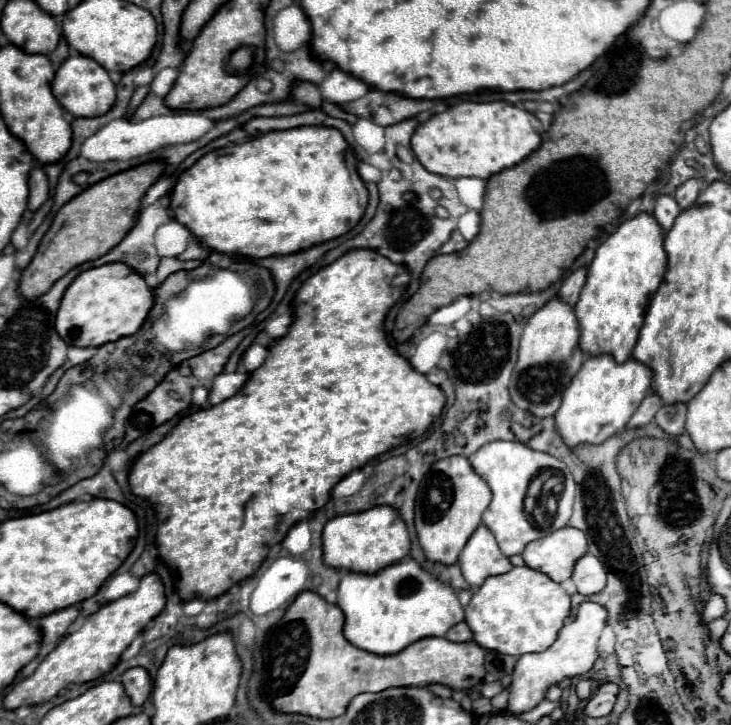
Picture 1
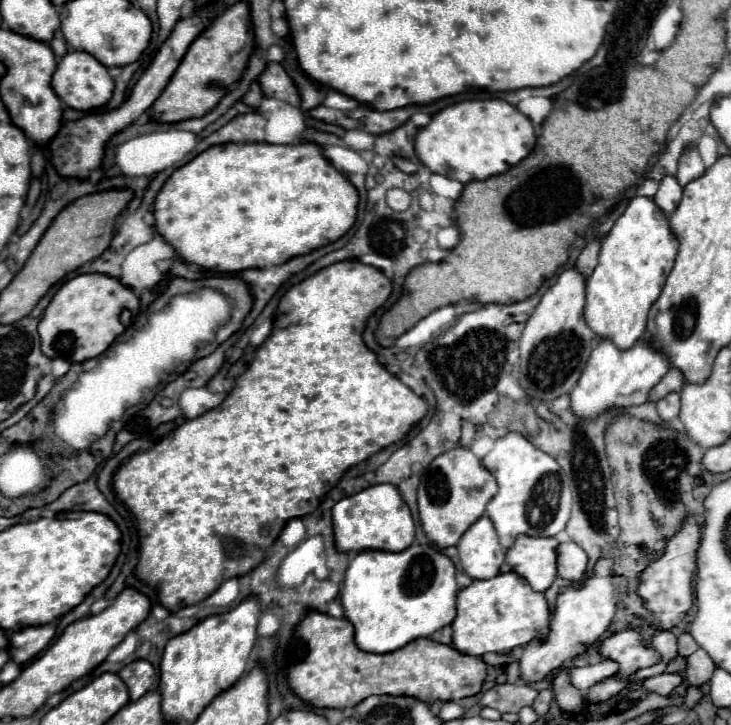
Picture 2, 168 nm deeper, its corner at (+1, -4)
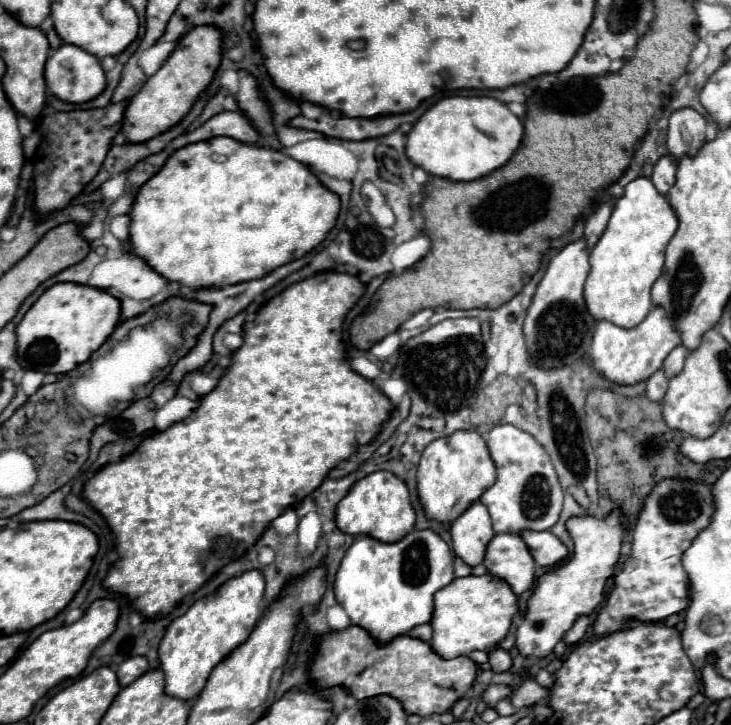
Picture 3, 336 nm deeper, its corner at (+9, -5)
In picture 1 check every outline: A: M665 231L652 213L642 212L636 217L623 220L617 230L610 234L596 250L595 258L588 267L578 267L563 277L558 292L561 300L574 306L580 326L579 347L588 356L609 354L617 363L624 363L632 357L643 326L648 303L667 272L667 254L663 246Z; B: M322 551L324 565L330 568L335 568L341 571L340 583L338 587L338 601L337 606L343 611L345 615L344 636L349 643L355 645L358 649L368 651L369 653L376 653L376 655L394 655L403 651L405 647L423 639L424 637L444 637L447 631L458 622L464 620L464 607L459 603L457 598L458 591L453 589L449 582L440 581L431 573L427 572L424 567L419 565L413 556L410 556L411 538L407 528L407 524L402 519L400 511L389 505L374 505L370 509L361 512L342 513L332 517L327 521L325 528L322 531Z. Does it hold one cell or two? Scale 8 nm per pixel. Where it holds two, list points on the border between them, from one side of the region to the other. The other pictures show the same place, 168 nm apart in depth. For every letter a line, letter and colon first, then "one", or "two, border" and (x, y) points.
A: two, border (588, 267), (584, 285), (574, 306)
B: two, border (409, 556), (407, 555), (396, 562), (382, 566), (373, 572), (341, 571)

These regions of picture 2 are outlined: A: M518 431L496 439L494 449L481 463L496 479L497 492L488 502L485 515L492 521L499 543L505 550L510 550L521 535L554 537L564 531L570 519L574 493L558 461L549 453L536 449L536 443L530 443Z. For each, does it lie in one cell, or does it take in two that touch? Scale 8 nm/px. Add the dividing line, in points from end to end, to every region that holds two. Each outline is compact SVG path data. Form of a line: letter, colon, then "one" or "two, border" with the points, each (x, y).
A: one

